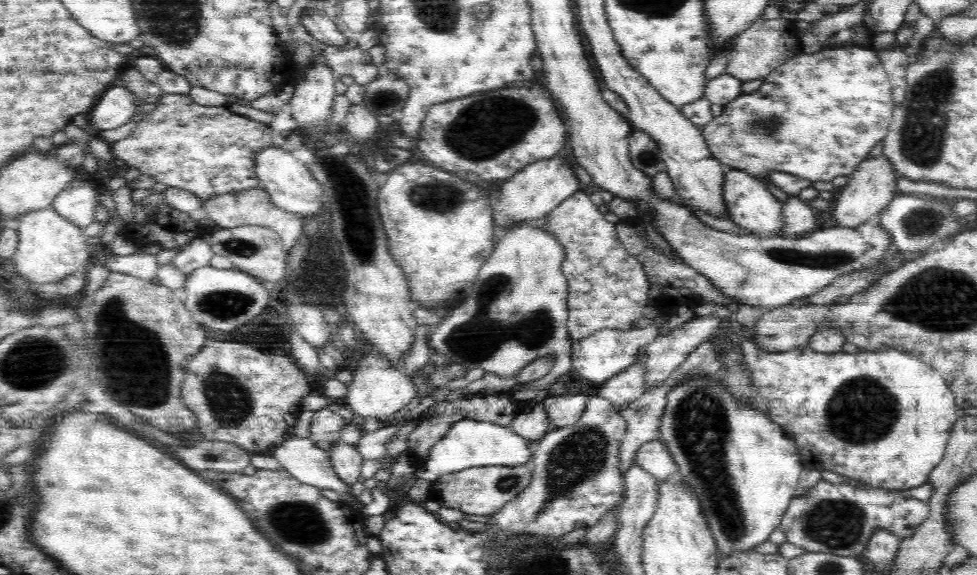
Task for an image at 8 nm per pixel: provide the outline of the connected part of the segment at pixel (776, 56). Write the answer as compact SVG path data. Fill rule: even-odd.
M758 17L754 19L754 22L734 40L726 73L741 81L763 79L772 74L780 64L784 64L790 58L796 58L803 52L798 32L796 22L786 18L766 20Z

